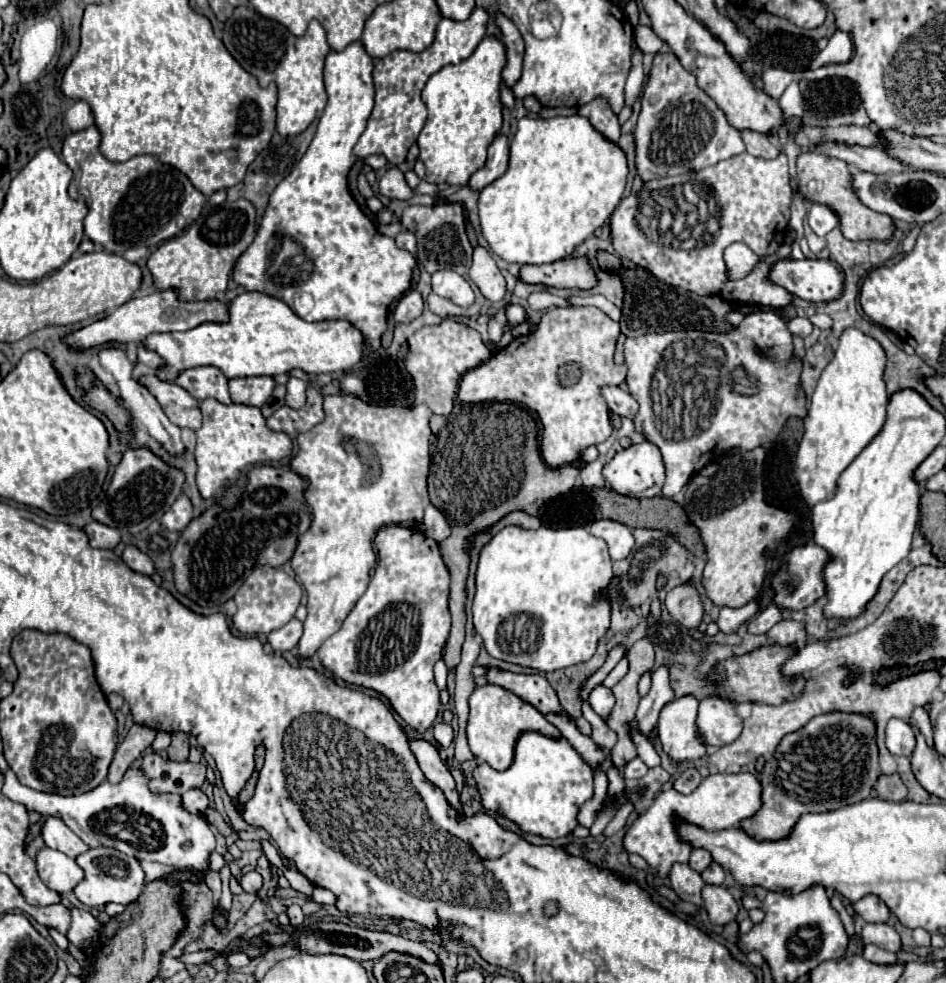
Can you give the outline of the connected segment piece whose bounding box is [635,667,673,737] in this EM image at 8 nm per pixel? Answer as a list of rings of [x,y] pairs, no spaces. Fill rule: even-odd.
[[[659,667],[651,675],[651,691],[639,701],[637,707],[637,731],[645,737],[653,731],[657,725],[659,711],[673,699],[673,689],[669,687],[669,671],[667,667]]]

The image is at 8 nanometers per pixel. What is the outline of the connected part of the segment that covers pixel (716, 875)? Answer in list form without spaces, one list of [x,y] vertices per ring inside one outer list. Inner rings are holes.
[[[711,863],[711,865],[701,873],[701,877],[703,877],[703,881],[705,881],[707,885],[721,885],[721,883],[725,881],[725,869],[723,869],[721,865],[717,865],[717,863]]]

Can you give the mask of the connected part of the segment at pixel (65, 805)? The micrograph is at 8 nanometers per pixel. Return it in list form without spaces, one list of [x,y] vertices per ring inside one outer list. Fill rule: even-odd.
[[[135,763],[125,771],[117,785],[103,781],[95,791],[69,797],[29,789],[19,783],[13,771],[7,771],[3,793],[13,801],[23,803],[29,811],[63,819],[65,825],[89,847],[113,847],[135,857],[145,871],[145,883],[163,879],[171,871],[207,873],[211,869],[209,857],[215,851],[215,835],[209,823],[201,815],[185,811],[181,795],[153,795],[147,787],[147,779]]]

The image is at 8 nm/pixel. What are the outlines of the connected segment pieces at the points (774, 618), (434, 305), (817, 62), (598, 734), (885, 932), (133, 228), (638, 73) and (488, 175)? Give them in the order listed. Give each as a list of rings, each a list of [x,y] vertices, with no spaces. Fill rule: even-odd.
[[[769,605],[767,609],[763,609],[755,619],[751,619],[747,623],[747,631],[753,633],[753,635],[761,635],[761,633],[767,633],[779,619],[783,617],[781,609],[777,605]]]
[[[469,283],[469,285],[471,285],[473,291],[475,291],[475,303],[473,303],[471,307],[467,307],[467,309],[457,307],[457,305],[453,305],[451,301],[441,299],[439,295],[429,295],[429,297],[427,297],[427,307],[429,307],[435,315],[439,315],[439,317],[443,317],[443,319],[447,319],[447,317],[473,317],[473,315],[479,315],[479,309],[483,307],[485,297],[483,297],[481,291],[475,287],[475,283]]]
[[[835,31],[833,37],[829,39],[827,47],[818,52],[809,69],[815,70],[817,67],[829,65],[829,63],[847,63],[851,59],[851,51],[853,51],[851,37],[843,31]]]
[[[583,701],[583,717],[591,723],[591,727],[593,727],[593,733],[591,733],[591,739],[593,741],[597,741],[599,745],[603,745],[603,747],[613,747],[615,743],[617,743],[617,735],[607,727],[607,723],[587,705],[587,701]]]
[[[867,923],[863,927],[863,931],[861,931],[861,939],[863,939],[863,943],[871,943],[871,945],[877,945],[877,947],[883,947],[885,951],[893,951],[893,953],[901,951],[899,933],[887,923],[881,923],[881,925]]]
[[[91,125],[83,131],[75,131],[75,133],[67,135],[63,141],[63,151],[61,151],[63,161],[73,171],[69,195],[71,195],[71,189],[79,189],[79,193],[81,193],[81,189],[87,189],[85,203],[87,203],[89,211],[87,211],[83,223],[85,223],[85,235],[93,243],[101,245],[105,251],[115,253],[115,255],[121,255],[125,249],[129,249],[133,245],[155,247],[155,245],[179,235],[185,227],[189,227],[201,215],[201,209],[207,199],[203,193],[199,193],[193,187],[193,183],[187,179],[187,175],[183,175],[179,169],[165,165],[151,155],[137,155],[123,163],[109,161],[99,153],[99,139],[101,139],[101,135],[99,135],[97,127]]]
[[[633,45],[633,67],[631,67],[631,73],[625,83],[625,103],[629,107],[633,107],[633,103],[641,97],[641,91],[643,91],[645,73],[641,69],[641,57],[643,57],[643,53],[637,49],[637,45]]]
[[[499,131],[489,145],[489,157],[487,157],[485,167],[479,169],[471,177],[469,185],[477,191],[483,189],[485,185],[493,183],[495,179],[499,179],[507,171],[507,163],[509,163],[509,143],[507,143],[507,137]]]

